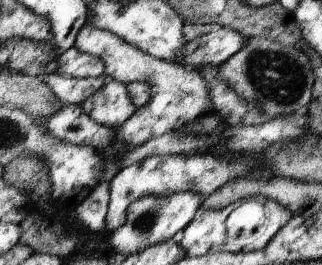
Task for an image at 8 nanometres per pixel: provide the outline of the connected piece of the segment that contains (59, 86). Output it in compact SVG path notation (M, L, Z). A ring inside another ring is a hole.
M52 72L41 77L64 106L81 104L103 87L107 79L104 75L96 78L70 78Z

